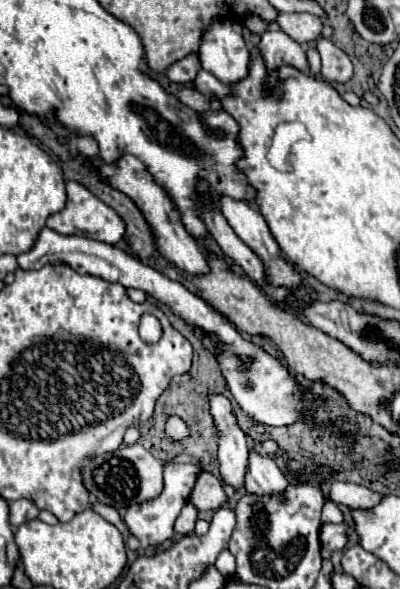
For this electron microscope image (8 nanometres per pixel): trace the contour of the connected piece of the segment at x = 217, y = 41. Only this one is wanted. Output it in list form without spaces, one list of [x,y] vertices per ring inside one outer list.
[[[213,19],[199,51],[203,69],[213,73],[221,83],[235,85],[247,77],[249,57],[251,53],[243,39],[243,23]]]

